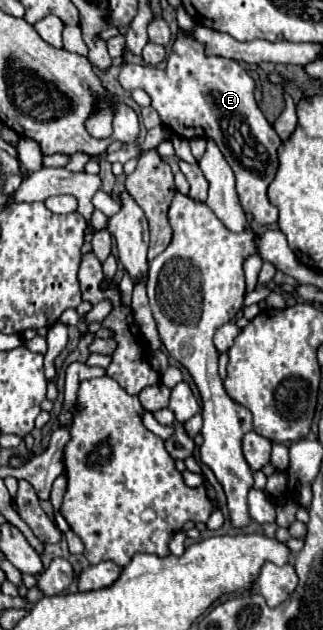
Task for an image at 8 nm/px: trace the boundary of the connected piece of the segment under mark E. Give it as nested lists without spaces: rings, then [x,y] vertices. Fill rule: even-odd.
[[[180,31],[166,69],[124,63],[118,81],[126,91],[144,89],[150,95],[162,125],[172,133],[184,139],[214,137],[236,175],[236,191],[244,213],[254,217],[260,225],[274,225],[278,221],[278,209],[268,201],[266,189],[278,171],[278,147],[282,145],[282,139],[258,109],[254,99],[254,79],[238,61],[206,57],[202,45]]]

